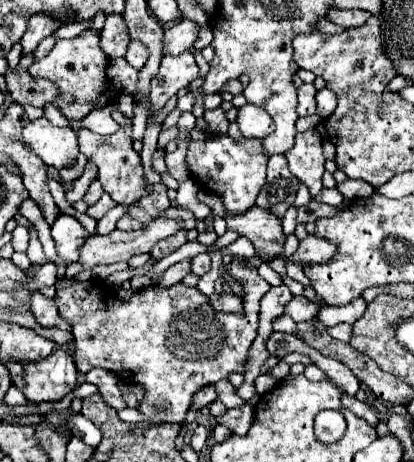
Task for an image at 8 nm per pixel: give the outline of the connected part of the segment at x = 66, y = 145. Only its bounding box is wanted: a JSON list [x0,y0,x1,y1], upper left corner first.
[22,119,78,169]

